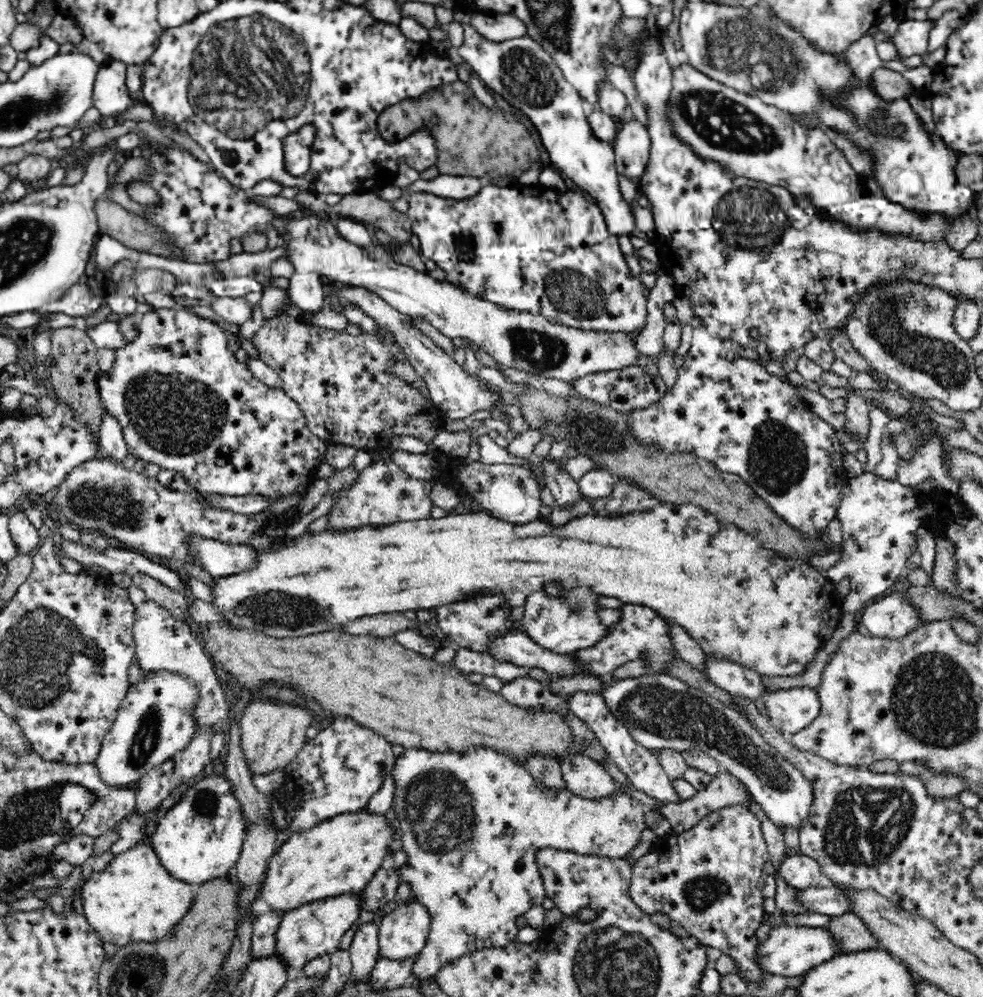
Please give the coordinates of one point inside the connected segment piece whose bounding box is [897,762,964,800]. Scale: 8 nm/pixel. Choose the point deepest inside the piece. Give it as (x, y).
(939, 787)

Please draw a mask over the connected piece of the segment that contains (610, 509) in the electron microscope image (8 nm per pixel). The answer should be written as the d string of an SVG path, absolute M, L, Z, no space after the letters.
M618 480L612 495L605 499L590 500L590 503L591 514L610 518L621 517L630 512L638 512L638 510L649 511L659 502L646 494L646 491Z

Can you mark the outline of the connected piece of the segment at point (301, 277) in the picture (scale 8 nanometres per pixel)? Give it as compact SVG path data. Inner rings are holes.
M295 272L289 278L289 287L286 289L289 301L304 312L313 315L320 312L325 302L325 282L316 274Z

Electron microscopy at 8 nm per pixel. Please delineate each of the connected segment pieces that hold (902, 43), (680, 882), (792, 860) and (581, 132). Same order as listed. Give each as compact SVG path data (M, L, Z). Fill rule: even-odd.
M907 20L901 21L892 39L900 52L906 56L923 55L926 53L928 30L933 20Z
M743 806L721 808L702 816L688 829L685 838L680 833L672 834L672 838L674 842L670 846L665 838L659 838L646 856L632 862L633 877L629 894L633 901L649 915L666 914L690 935L731 956L742 970L739 976L745 976L749 981L760 979L763 972L754 967L754 959L750 959L750 954L758 944L755 932L762 923L764 912L758 882L762 878L762 866L771 860L760 813Z
M801 853L780 859L775 872L775 876L793 888L818 886L823 883L823 875L818 861Z
M460 20L460 24L464 28L464 41L458 53L466 66L478 74L490 91L498 93L516 110L530 116L559 172L596 200L607 232L628 236L629 239L634 237L638 228L634 216L637 201L635 198L630 202L622 194L613 146L592 135L587 122L588 109L565 79L553 56L526 34L504 42L492 42L476 33L470 22Z

